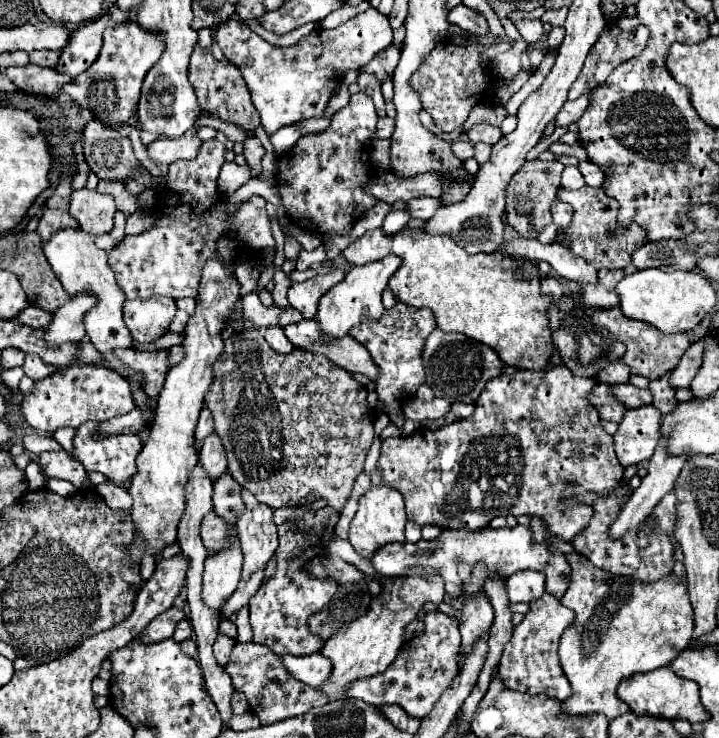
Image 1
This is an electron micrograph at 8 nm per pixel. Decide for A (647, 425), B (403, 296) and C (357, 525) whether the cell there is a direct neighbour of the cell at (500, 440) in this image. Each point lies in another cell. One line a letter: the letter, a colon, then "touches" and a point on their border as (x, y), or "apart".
A: touches (615, 453)
B: touches (532, 369)
C: touches (399, 492)

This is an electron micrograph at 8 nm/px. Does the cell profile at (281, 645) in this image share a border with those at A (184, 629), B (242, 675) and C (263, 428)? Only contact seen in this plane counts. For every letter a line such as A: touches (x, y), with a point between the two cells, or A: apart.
A: apart
B: touches (266, 647)
C: touches (290, 505)

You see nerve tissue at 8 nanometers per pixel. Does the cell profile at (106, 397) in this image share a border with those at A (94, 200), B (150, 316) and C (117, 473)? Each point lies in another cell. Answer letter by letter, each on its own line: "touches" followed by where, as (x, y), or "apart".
A: apart
B: apart
C: touches (87, 422)

